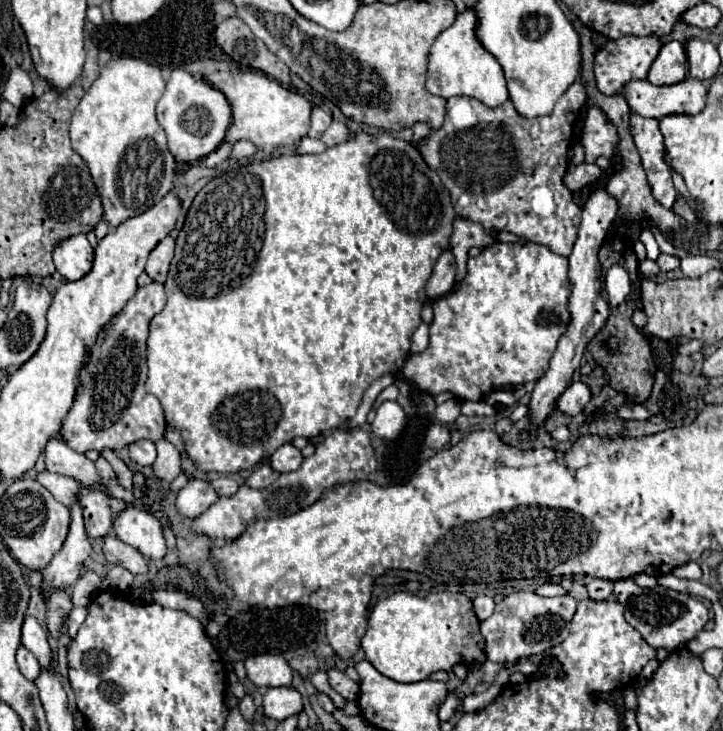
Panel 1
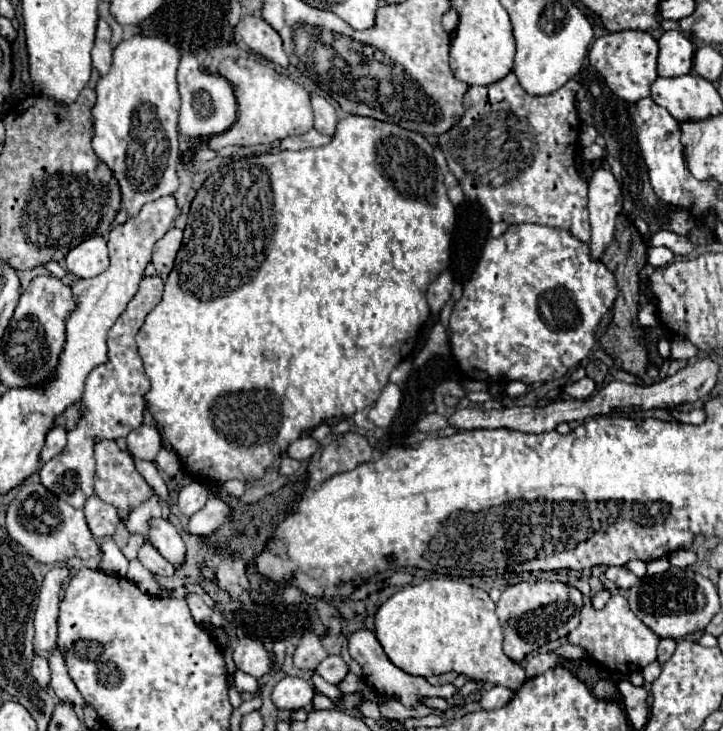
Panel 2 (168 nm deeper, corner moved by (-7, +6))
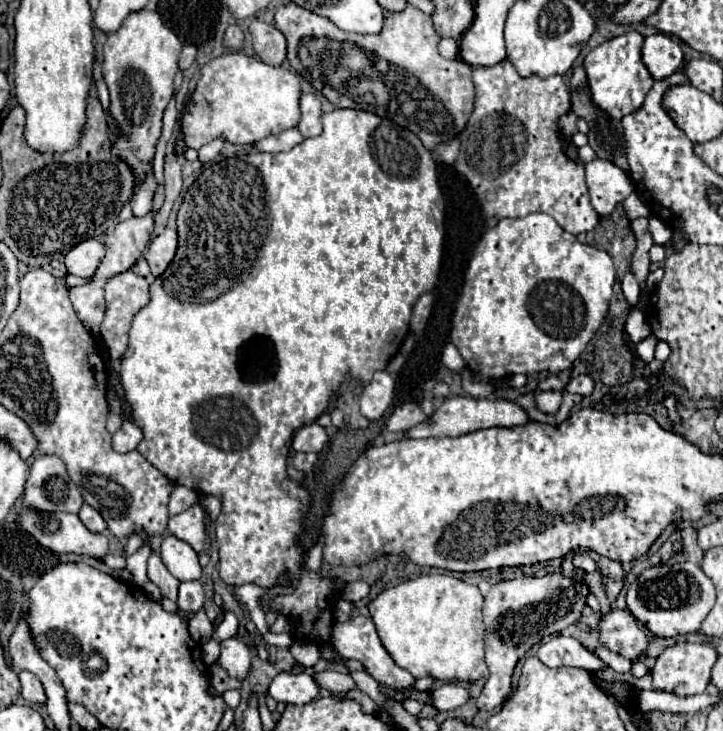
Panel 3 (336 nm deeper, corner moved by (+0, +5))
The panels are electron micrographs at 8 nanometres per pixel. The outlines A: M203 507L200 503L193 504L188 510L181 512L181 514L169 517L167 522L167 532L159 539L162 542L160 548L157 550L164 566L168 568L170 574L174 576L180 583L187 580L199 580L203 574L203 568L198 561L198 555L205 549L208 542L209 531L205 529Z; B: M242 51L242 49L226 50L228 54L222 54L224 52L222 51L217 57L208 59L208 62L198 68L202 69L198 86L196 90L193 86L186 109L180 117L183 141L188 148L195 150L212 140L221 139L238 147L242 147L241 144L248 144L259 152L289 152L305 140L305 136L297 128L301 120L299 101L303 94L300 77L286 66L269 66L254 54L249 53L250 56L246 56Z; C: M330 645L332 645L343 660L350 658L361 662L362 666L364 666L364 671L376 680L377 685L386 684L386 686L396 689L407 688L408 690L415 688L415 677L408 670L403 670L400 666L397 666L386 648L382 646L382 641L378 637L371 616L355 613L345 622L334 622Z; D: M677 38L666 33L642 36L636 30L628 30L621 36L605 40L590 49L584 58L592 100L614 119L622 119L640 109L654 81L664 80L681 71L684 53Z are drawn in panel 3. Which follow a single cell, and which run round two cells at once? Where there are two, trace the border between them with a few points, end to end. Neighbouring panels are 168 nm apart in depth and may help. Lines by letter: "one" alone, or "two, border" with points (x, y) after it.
A: two, border (167, 532), (171, 532), (185, 541), (198, 554)
B: two, border (296, 127), (290, 127), (277, 134), (262, 137), (252, 146)
C: one
D: two, border (644, 38), (641, 46), (641, 60), (654, 80)

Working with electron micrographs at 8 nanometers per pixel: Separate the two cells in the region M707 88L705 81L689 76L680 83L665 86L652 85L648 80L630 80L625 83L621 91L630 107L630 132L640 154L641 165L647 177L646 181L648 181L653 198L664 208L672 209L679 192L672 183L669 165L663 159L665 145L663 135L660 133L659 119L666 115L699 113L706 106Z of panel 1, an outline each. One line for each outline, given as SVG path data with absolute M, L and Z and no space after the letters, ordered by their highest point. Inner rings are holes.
M686 77L680 83L674 85L657 86L649 83L648 80L630 80L625 83L621 94L626 98L630 112L640 117L653 118L656 120L666 115L687 113L695 115L706 106L707 88L705 81Z
M631 113L630 132L653 198L664 208L672 209L679 192L672 183L669 165L663 159L665 145L659 120Z

